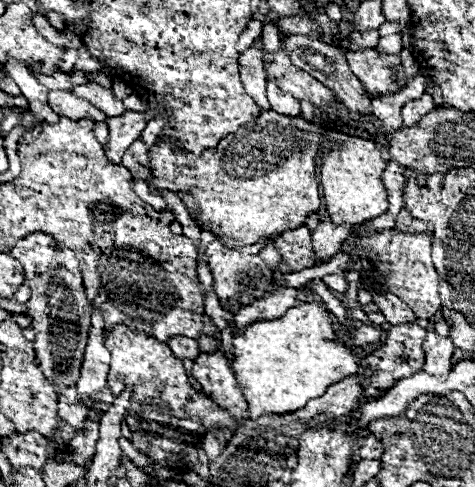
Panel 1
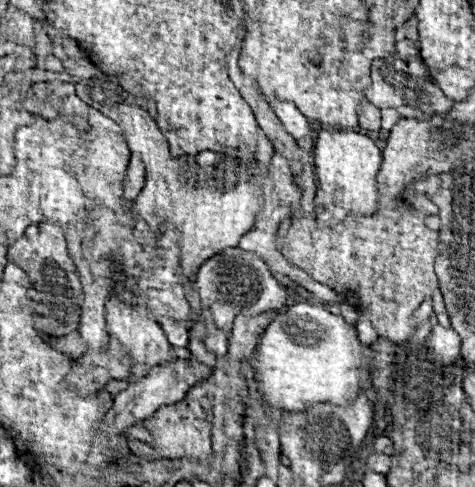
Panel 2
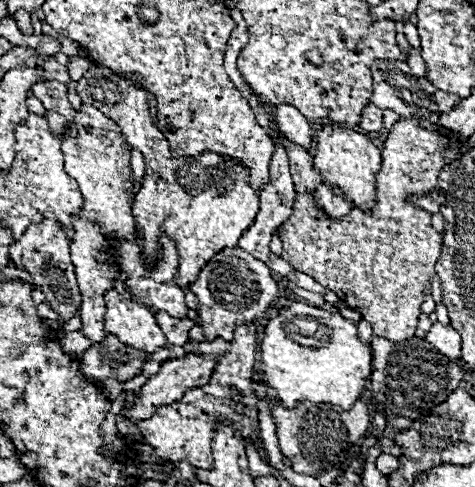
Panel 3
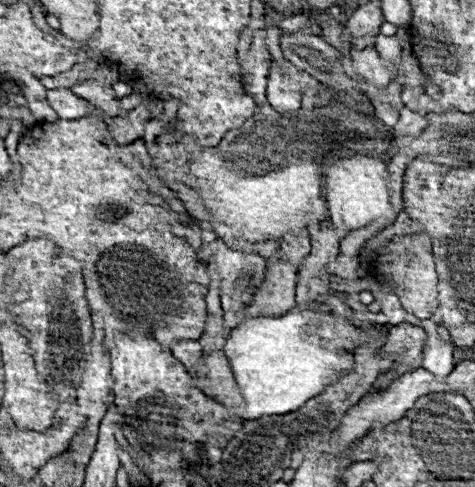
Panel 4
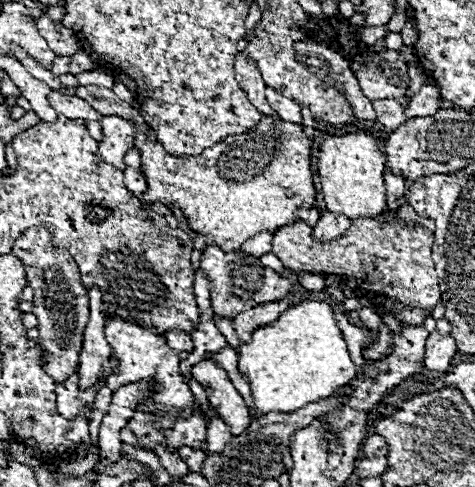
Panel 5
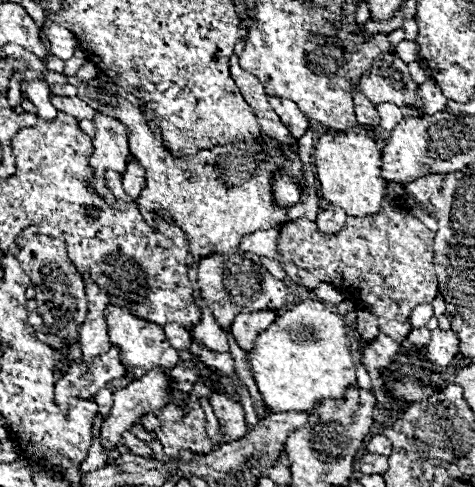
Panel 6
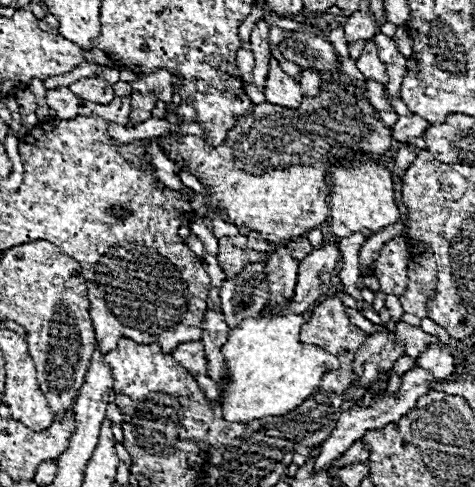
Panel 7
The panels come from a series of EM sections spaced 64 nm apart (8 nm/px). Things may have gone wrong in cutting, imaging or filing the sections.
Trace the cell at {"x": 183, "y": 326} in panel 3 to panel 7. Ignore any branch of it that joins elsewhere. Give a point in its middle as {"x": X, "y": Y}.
{"x": 190, "y": 355}

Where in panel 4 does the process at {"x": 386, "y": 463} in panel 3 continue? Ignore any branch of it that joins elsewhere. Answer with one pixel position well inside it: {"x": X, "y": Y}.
{"x": 357, "y": 474}

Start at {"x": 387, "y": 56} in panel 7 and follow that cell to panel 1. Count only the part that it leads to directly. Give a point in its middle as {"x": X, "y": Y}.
{"x": 390, "y": 45}

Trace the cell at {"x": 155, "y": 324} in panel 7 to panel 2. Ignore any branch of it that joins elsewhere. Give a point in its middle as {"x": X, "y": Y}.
{"x": 146, "y": 272}

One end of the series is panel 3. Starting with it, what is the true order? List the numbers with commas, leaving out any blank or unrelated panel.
3, 2, 6, 5, 1, 4, 7

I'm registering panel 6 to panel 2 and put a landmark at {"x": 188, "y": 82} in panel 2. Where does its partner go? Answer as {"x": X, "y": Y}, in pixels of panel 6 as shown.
{"x": 188, "y": 82}

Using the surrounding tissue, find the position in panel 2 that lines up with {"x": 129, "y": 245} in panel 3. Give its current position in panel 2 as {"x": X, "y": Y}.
{"x": 129, "y": 245}

